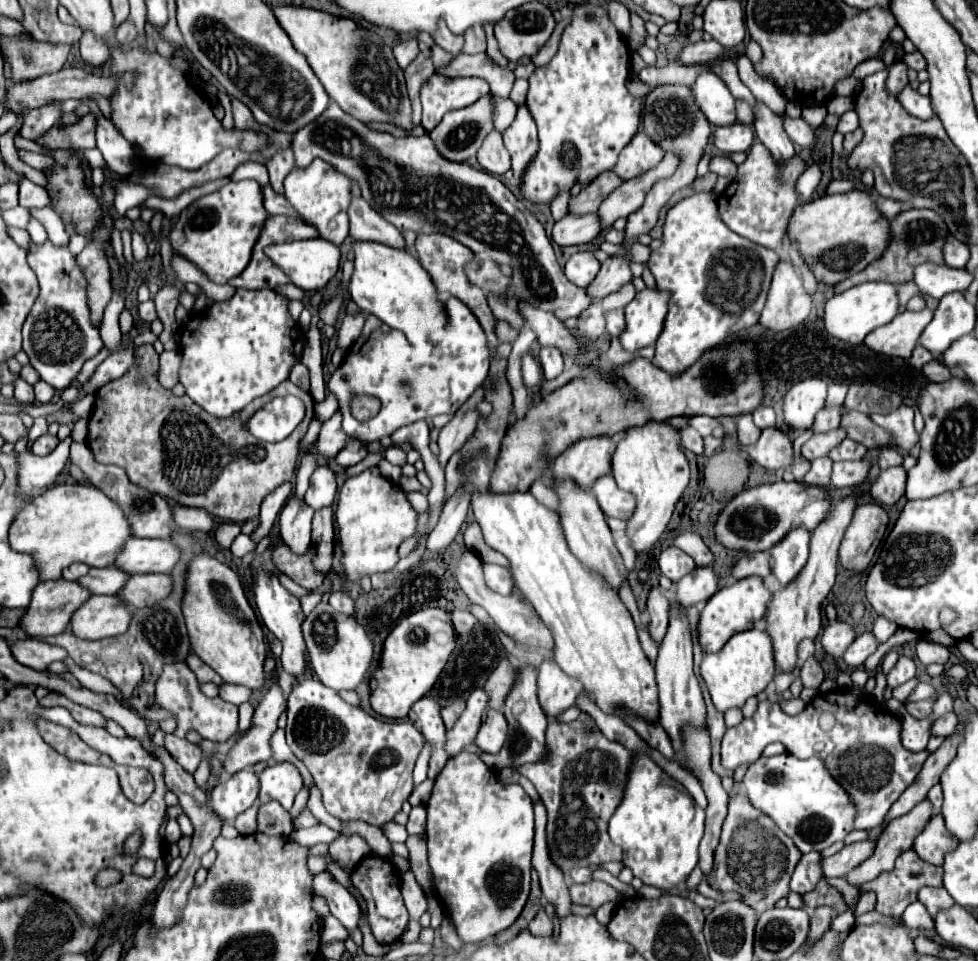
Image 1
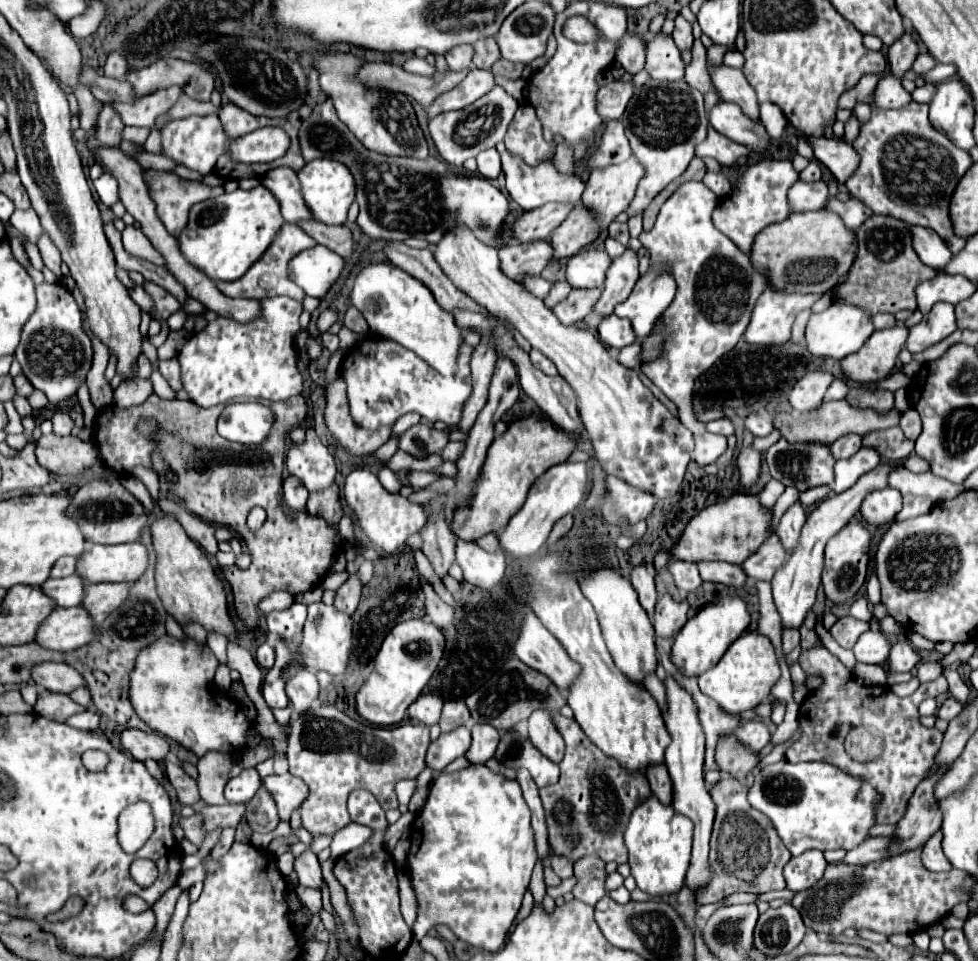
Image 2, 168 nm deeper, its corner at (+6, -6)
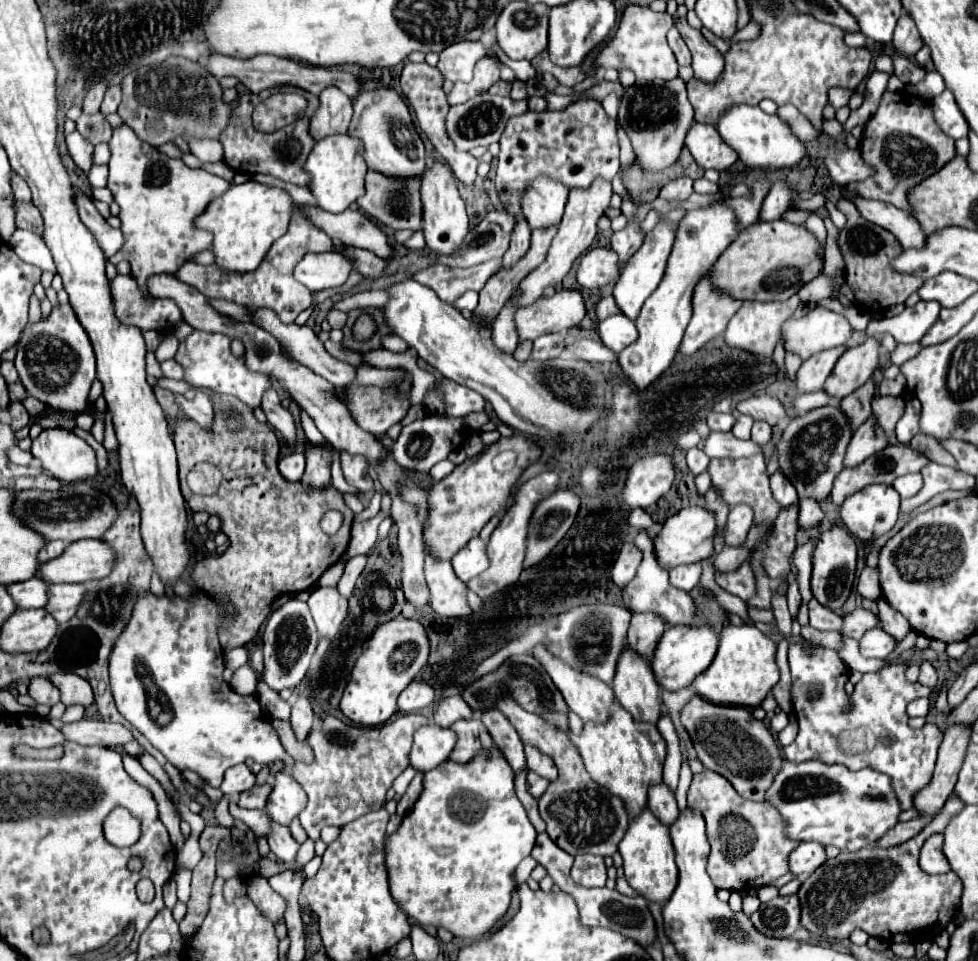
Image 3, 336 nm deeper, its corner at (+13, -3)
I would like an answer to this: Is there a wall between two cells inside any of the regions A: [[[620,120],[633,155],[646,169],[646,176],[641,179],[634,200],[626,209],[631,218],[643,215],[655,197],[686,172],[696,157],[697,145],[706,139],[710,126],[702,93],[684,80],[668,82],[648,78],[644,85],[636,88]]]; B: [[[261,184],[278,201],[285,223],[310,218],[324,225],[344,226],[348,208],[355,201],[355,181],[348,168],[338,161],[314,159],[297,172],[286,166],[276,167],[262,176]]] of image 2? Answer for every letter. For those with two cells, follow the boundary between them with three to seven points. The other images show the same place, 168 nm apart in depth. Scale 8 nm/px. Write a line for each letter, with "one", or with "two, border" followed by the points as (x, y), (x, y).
A: one
B: two, border (297, 172), (298, 193), (313, 218)

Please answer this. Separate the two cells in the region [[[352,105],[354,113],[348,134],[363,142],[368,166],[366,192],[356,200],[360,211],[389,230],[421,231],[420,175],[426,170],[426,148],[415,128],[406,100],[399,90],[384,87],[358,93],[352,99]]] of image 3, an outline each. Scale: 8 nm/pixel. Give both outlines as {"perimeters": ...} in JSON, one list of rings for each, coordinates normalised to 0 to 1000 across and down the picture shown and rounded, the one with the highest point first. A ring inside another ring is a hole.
{"perimeters":[[[[393,91],[368,96],[360,103],[360,109],[362,118],[356,139],[371,148],[376,177],[409,186],[433,182],[436,177],[436,154],[424,133],[421,117],[408,94]]],[[[376,177],[373,184],[374,200],[368,204],[364,211],[368,220],[374,222],[376,227],[391,234],[392,237],[407,240],[417,238],[431,239],[431,210],[429,205],[430,184],[420,186],[399,185],[393,181]]]]}

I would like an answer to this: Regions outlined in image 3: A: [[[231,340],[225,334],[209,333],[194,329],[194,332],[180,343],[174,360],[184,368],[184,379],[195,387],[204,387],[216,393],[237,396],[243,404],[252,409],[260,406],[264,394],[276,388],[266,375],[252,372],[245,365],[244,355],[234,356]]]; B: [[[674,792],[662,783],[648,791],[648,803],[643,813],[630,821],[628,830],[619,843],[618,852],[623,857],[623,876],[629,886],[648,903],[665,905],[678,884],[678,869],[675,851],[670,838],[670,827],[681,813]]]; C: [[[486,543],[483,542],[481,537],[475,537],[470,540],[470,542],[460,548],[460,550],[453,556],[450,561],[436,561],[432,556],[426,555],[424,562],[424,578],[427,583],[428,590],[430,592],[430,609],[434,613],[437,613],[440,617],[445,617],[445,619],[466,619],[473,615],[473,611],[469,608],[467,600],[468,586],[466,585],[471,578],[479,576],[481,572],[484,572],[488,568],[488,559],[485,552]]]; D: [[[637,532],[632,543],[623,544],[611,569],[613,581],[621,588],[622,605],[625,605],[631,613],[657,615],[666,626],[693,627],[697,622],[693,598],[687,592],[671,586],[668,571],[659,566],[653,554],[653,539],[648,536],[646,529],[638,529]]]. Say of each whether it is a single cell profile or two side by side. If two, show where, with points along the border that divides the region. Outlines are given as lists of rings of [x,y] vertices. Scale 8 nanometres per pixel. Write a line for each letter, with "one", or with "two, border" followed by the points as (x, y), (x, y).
A: one
B: two, border (645, 807), (664, 825), (669, 827)
C: two, border (450, 560), (452, 570), (465, 583)
D: two, border (632, 543), (642, 552), (642, 558), (634, 575), (621, 588)

